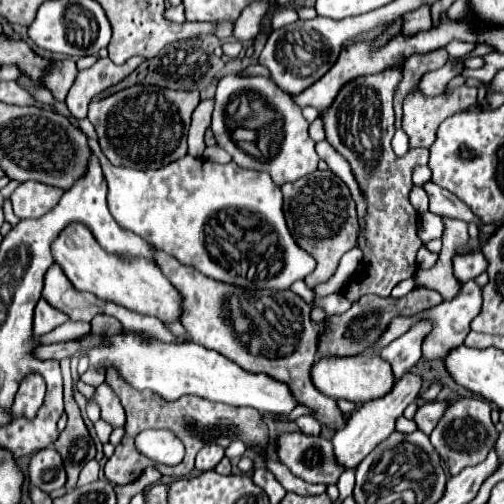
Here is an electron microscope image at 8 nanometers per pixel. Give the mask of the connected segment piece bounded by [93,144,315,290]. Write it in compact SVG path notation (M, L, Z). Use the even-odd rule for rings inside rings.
M93 144L93 150L101 158L103 174L109 184L109 208L115 220L133 230L145 242L165 250L179 262L197 268L209 278L229 282L243 288L273 288L287 290L295 280L303 280L313 268L315 260L295 244L283 216L281 188L271 180L267 172L255 172L239 168L235 162L215 164L205 158L183 156L159 170L135 170L117 168Z

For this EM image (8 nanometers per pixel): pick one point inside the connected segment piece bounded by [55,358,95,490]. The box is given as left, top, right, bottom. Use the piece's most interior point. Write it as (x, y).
(75, 445)

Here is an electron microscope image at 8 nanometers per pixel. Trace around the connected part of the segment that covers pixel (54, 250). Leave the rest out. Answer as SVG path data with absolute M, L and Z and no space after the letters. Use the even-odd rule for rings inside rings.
M71 224L63 228L59 238L55 238L55 242L51 244L51 254L53 262L61 266L61 270L77 290L93 292L103 300L127 306L129 310L135 310L139 314L155 316L161 322L179 320L181 296L161 274L157 264L147 262L147 258L135 258L135 262L123 262L123 258L115 258L115 254L109 254L99 246L87 226Z

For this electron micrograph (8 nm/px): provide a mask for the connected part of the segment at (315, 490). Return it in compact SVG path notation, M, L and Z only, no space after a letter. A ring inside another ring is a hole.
M267 460L267 468L275 474L275 478L281 482L281 486L287 490L287 492L293 492L293 494L299 494L299 496L313 496L313 494L323 494L327 490L327 486L317 486L317 484L307 484L305 480L301 478L295 478L287 466L283 466L281 462L271 462Z

